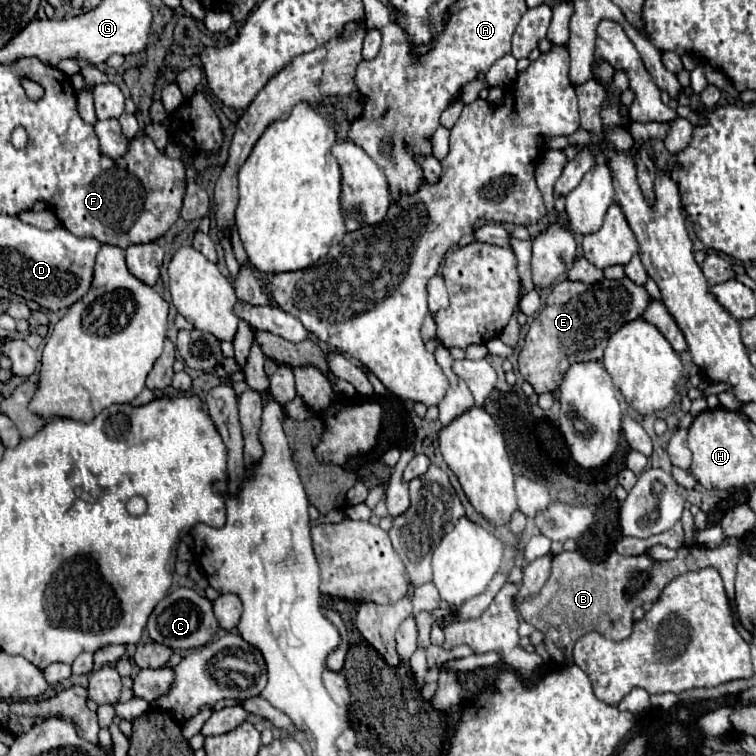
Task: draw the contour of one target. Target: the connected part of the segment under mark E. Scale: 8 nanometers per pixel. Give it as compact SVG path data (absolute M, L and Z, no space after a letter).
M628 277L620 281L604 279L594 285L586 285L580 281L562 281L554 285L552 293L548 295L546 307L532 321L524 337L524 345L518 355L520 375L534 387L538 395L556 395L560 379L564 379L564 371L568 371L572 363L602 359L608 339L624 323L642 317L648 303L650 295L646 293L646 289L638 287Z

